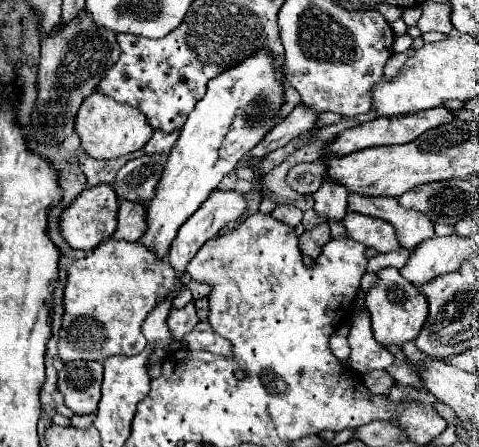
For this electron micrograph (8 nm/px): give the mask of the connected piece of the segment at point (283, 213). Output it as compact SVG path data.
M283 203L283 205L277 205L277 207L273 209L271 217L287 223L289 227L297 227L297 225L301 223L303 213L301 213L301 209L297 209L293 203Z

